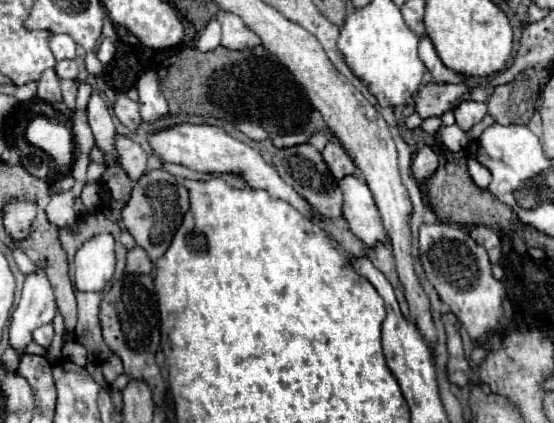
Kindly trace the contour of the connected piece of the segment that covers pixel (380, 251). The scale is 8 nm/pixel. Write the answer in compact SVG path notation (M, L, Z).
M377 243L373 249L369 249L369 257L373 261L373 265L389 279L389 283L393 285L395 289L395 295L397 295L397 301L401 305L401 311L405 317L409 317L409 307L407 307L407 301L405 301L405 295L403 295L403 285L399 283L397 279L397 271L395 271L395 259L391 255L391 247L385 245L385 243Z

